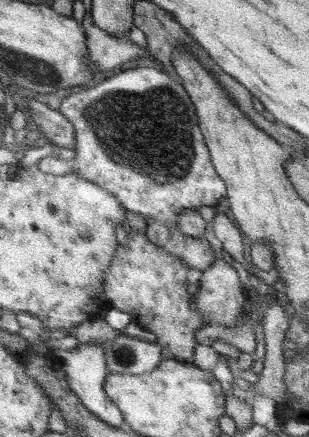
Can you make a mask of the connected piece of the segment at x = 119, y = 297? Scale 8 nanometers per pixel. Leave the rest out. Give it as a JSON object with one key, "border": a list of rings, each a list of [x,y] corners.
{"border":[[[133,231],[128,234],[127,241],[126,247],[122,247],[117,242],[116,252],[113,254],[109,269],[105,272],[104,288],[107,300],[111,302],[112,308],[126,312],[136,322],[140,322],[137,332],[154,339],[162,351],[167,350],[172,354],[172,359],[192,364],[192,353],[197,345],[194,333],[196,330],[204,328],[209,322],[205,316],[191,309],[193,295],[186,292],[187,266],[175,254],[170,254],[162,246],[150,242],[146,234],[142,235],[142,233]]]}

